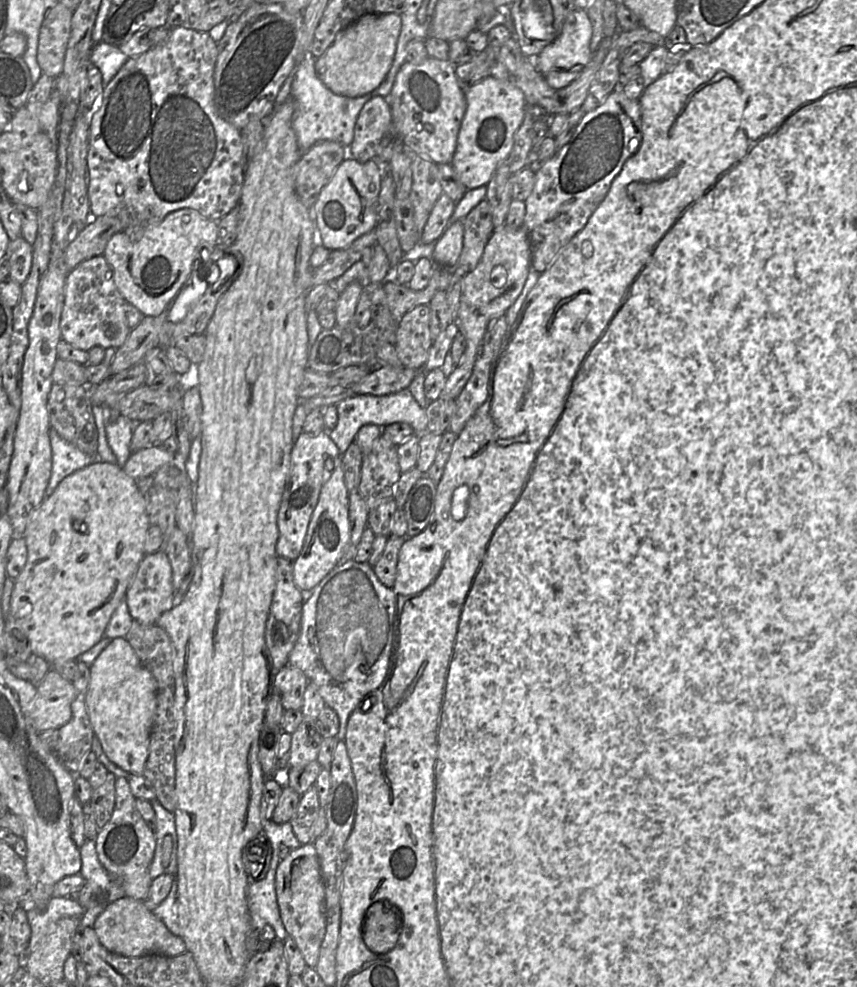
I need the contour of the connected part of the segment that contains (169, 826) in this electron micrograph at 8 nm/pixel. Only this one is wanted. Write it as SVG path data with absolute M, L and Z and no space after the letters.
M158 800L150 801L155 811L154 834L156 846L149 866L149 875L154 880L162 874L177 872L177 833L174 812L166 810Z

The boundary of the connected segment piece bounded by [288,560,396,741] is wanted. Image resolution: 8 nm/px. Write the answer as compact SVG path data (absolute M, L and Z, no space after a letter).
M368 562L340 563L305 596L300 634L288 661L317 686L325 705L337 713L338 740L345 741L350 715L386 677L395 614L393 590L378 580Z

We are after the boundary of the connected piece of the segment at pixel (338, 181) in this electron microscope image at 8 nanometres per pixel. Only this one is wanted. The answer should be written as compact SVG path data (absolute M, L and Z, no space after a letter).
M346 157L322 188L316 202L309 208L310 218L319 229L323 246L332 250L348 247L359 236L375 230L378 222L378 196L381 175L377 158L360 163Z

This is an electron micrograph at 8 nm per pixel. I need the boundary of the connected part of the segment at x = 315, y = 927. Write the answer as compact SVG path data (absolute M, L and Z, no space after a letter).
M313 843L300 845L280 861L275 879L280 916L288 935L299 948L306 964L315 968L326 932L325 890L319 859Z

